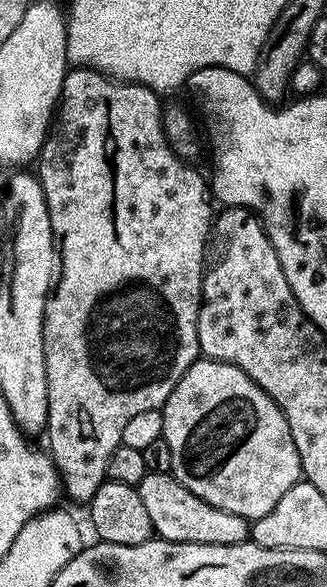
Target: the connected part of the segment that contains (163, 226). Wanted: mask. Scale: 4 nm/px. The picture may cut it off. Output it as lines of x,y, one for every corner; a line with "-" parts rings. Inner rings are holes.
76,67
76,68
75,68
75,69
72,69
72,70
69,70
69,72
68,72
68,74
67,74
67,75
65,75
65,76
64,76
64,84
63,84
63,85
62,85
62,89
61,89
61,90
60,90
60,102
59,102
59,104
58,104
58,106
57,106
57,108
56,108
56,110
55,110
55,112
54,112
54,122
53,122
53,124
52,124
52,126
51,126
51,128
50,128
50,130
49,130
49,132
48,132
48,137
47,137
47,139
45,139
45,141
44,141
44,147
43,147
43,148
42,148
42,150
40,150
40,153
39,153
39,156
38,156
38,168
39,168
39,167
40,167
40,171
39,171
39,170
38,170
38,178
39,178
39,181
40,181
40,187
41,187
41,189
43,189
43,191
44,191
44,196
45,196
45,197
46,197
46,205
47,205
47,206
48,206
48,212
49,212
49,213
50,213
50,229
51,229
51,230
52,230
52,237
53,237
53,239
55,239
55,240
57,240
57,241
58,241
58,278
57,278
57,279
56,279
56,280
55,280
55,283
54,283
54,286
53,286
53,288
52,288
52,290
51,290
51,292
50,292
50,294
49,294
49,297
48,297
48,300
47,300
47,301
46,301
46,309
45,309
45,310
44,310
44,360
45,360
45,361
46,361
46,381
47,381
47,382
48,382
48,425
47,425
47,428
46,428
46,436
47,436
47,435
48,435
48,444
46,444
46,447
47,447
47,450
48,450
48,451
49,451
49,452
50,452
50,454
51,454
51,457
52,457
52,463
53,463
53,464
54,464
54,466
55,466
55,467
56,467
56,471
57,471
57,472
58,472
58,474
60,474
60,482
61,482
61,484
62,484
62,491
63,491
63,494
64,494
64,495
65,495
65,496
67,496
67,495
69,495
69,497
70,497
70,498
72,498
72,499
73,499
73,501
74,501
74,502
76,502
76,503
84,503
84,505
88,505
88,504
91,504
91,501
92,501
92,498
93,498
93,497
94,497
94,493
98,493
98,489
99,489
99,488
100,488
100,486
102,486
102,484
103,484
103,483
105,483
105,482
106,482
106,480
107,480
107,479
108,479
108,462
109,462
109,461
110,461
110,457
111,457
111,456
112,456
112,454
113,454
113,453
114,453
114,449
118,449
118,448
119,448
119,447
121,447
121,445
122,445
122,444
123,444
123,443
124,443
124,442
125,442
125,439
124,439
124,430
126,430
126,429
127,429
127,427
128,427
128,426
130,426
130,425
131,425
131,423
132,423
132,422
134,422
134,421
135,421
135,419
136,419
136,418
138,418
138,417
139,417
139,415
144,415
144,414
146,414
146,413
147,413
147,411
156,411
156,412
159,412
159,411
160,411
160,410
161,410
161,408
163,408
163,405
164,405
164,402
165,402
165,401
166,401
166,400
167,400
167,399
168,399
168,398
169,398
169,397
170,397
170,393
171,393
171,392
172,392
172,391
173,391
173,389
174,389
174,388
175,388
175,387
176,387
176,386
177,386
177,385
178,385
178,381
179,381
179,380
180,380
180,379
181,379
181,378
182,378
182,377
183,377
183,376
184,376
184,374
185,374
185,373
186,373
186,369
190,369
190,365
191,365
191,364
192,364
192,363
195,363
195,362
196,362
196,360
197,360
197,358
198,358
198,356
199,356
199,355
200,355
200,346
199,346
199,345
198,345
198,313
199,313
199,312
200,312
200,305
201,305
201,302
202,302
202,288
203,288
203,285
204,285
204,272
205,272
205,270
206,270
206,262
205,262
205,263
204,263
204,250
206,250
206,249
207,249
207,247
208,247
208,235
209,235
209,239
210,239
210,232
211,232
211,231
212,231
212,230
213,230
213,227
214,227
214,210
213,210
213,211
212,211
212,207
211,207
211,205
210,205
210,204
208,204
208,195
209,195
209,199
210,199
210,187
209,187
209,184
208,184
208,183
207,183
207,182
206,182
206,179
205,179
205,176
204,176
204,179
203,179
203,177
202,177
202,176
200,176
200,175
199,175
199,173
198,173
198,172
196,172
196,171
195,171
195,169
194,169
194,168
192,168
192,166
193,166
193,164
192,164
192,163
191,163
191,162
188,162
188,161
185,161
185,160
183,160
183,159
181,159
181,158
180,158
180,156
179,156
179,155
176,155
176,154
175,154
175,153
174,153
174,149
173,149
173,148
172,148
172,147
171,147
171,145
170,145
170,144
168,144
168,138
167,138
167,137
166,137
166,133
165,133
165,132
164,132
164,107
163,107
163,106
162,106
162,102
161,102
161,103
160,103
160,99
161,99
161,96
160,96
160,95
159,95
159,94
157,94
157,92
155,92
155,91
151,91
151,90
150,90
150,89
149,89
149,88
148,88
148,87
143,87
143,86
142,86
142,85
141,85
141,83
122,83
122,82
120,82
120,80
118,80
118,79
110,79
110,78
108,78
108,76
107,76
107,75
104,75
104,74
103,74
103,73
102,73
102,72
101,72
101,71
94,71
94,70
92,70
92,68
90,68
90,67

